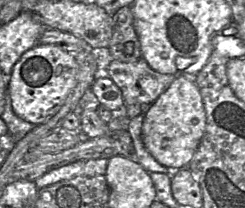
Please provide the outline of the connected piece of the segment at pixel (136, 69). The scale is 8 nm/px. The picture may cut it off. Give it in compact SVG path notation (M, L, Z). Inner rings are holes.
M144 58L133 63L112 60L107 72L120 88L125 105L152 105L177 77L155 71Z

